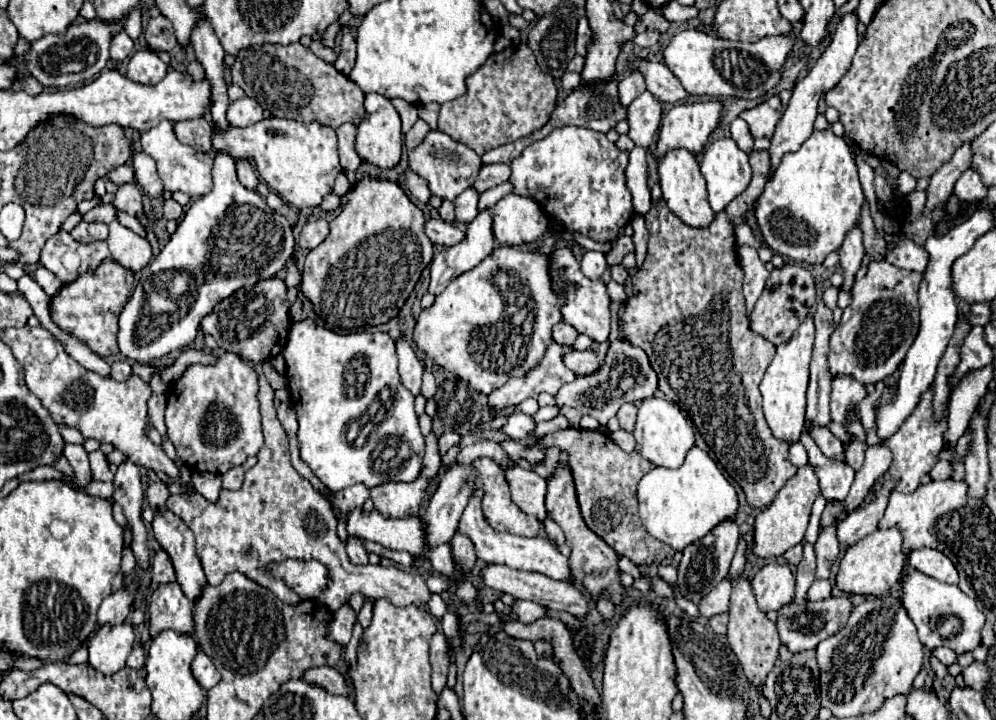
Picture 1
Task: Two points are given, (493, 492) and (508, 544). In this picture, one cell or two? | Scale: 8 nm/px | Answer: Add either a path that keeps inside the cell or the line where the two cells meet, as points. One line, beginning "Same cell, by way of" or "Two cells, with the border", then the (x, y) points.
Two cells, with the border (475, 489), (479, 487), (484, 488), (482, 510), (488, 524), (494, 530), (501, 533), (509, 532), (516, 536), (523, 536), (523, 538), (535, 538)

